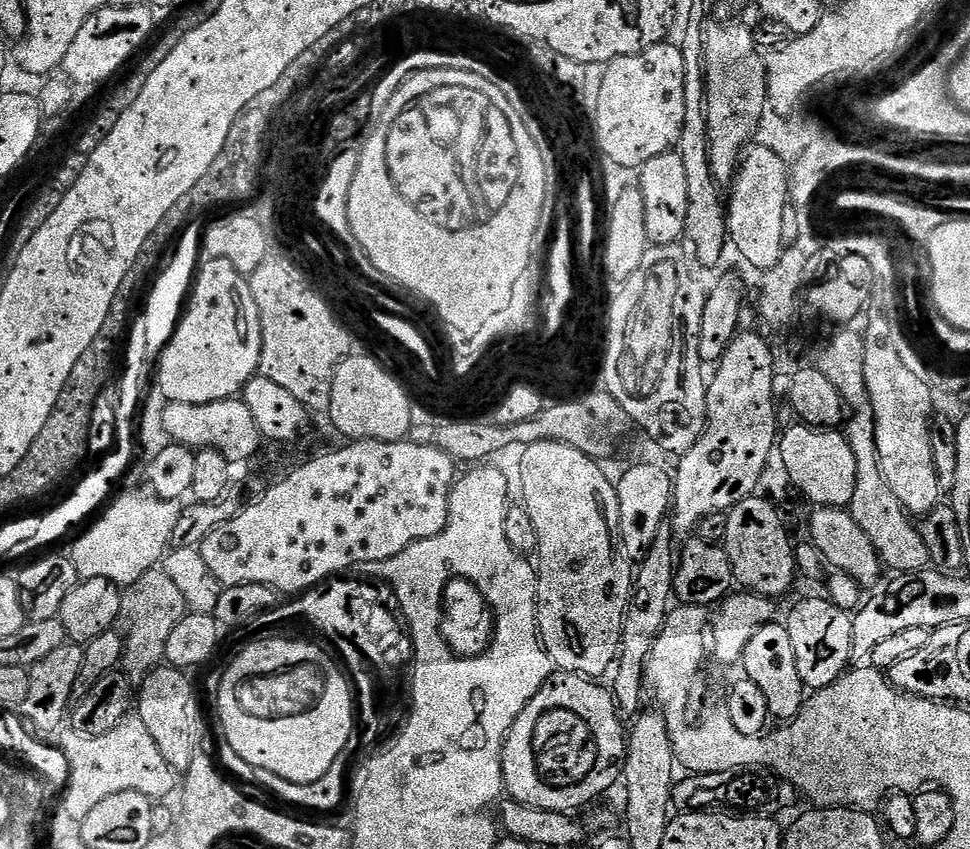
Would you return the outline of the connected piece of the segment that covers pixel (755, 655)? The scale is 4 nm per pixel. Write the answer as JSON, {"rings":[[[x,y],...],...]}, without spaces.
{"rings":[[[773,622],[762,626],[750,638],[744,651],[742,661],[743,675],[762,690],[766,698],[769,717],[780,719],[780,722],[793,720],[806,703],[806,689],[798,674],[798,662],[794,658],[794,642],[790,642],[790,634],[783,623]]]}

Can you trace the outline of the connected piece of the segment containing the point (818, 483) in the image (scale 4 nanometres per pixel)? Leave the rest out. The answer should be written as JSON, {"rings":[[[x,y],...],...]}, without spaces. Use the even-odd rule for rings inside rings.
{"rings":[[[803,422],[793,425],[785,432],[783,429],[778,440],[778,460],[780,456],[793,486],[812,506],[847,509],[854,498],[854,482],[858,478],[854,450],[850,450],[847,435],[831,428],[811,428]]]}

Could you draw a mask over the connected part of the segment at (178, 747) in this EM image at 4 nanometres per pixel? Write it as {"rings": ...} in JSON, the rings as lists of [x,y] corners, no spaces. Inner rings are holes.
{"rings":[[[160,666],[145,677],[138,688],[138,715],[146,722],[146,730],[150,730],[150,738],[158,742],[158,750],[162,750],[162,758],[171,768],[187,770],[191,760],[201,751],[200,743],[204,740],[204,712],[196,705],[196,692],[181,669],[171,666]]]}

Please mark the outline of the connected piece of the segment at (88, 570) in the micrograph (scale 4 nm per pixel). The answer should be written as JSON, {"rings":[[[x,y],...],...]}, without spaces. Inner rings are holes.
{"rings":[[[132,492],[117,504],[109,503],[103,509],[104,517],[93,519],[92,529],[73,542],[70,559],[80,580],[106,578],[127,586],[142,578],[144,572],[155,569],[164,559],[182,508],[175,500],[163,500],[161,496],[144,492]]]}

